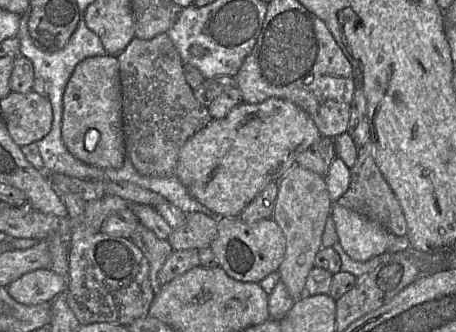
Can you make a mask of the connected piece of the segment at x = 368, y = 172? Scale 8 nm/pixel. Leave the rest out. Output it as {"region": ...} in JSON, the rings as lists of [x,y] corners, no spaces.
{"region":[[[370,139],[361,147],[358,147],[357,161],[350,172],[349,188],[334,204],[349,208],[380,223],[398,238],[406,238],[407,222],[402,207],[375,163]]]}

